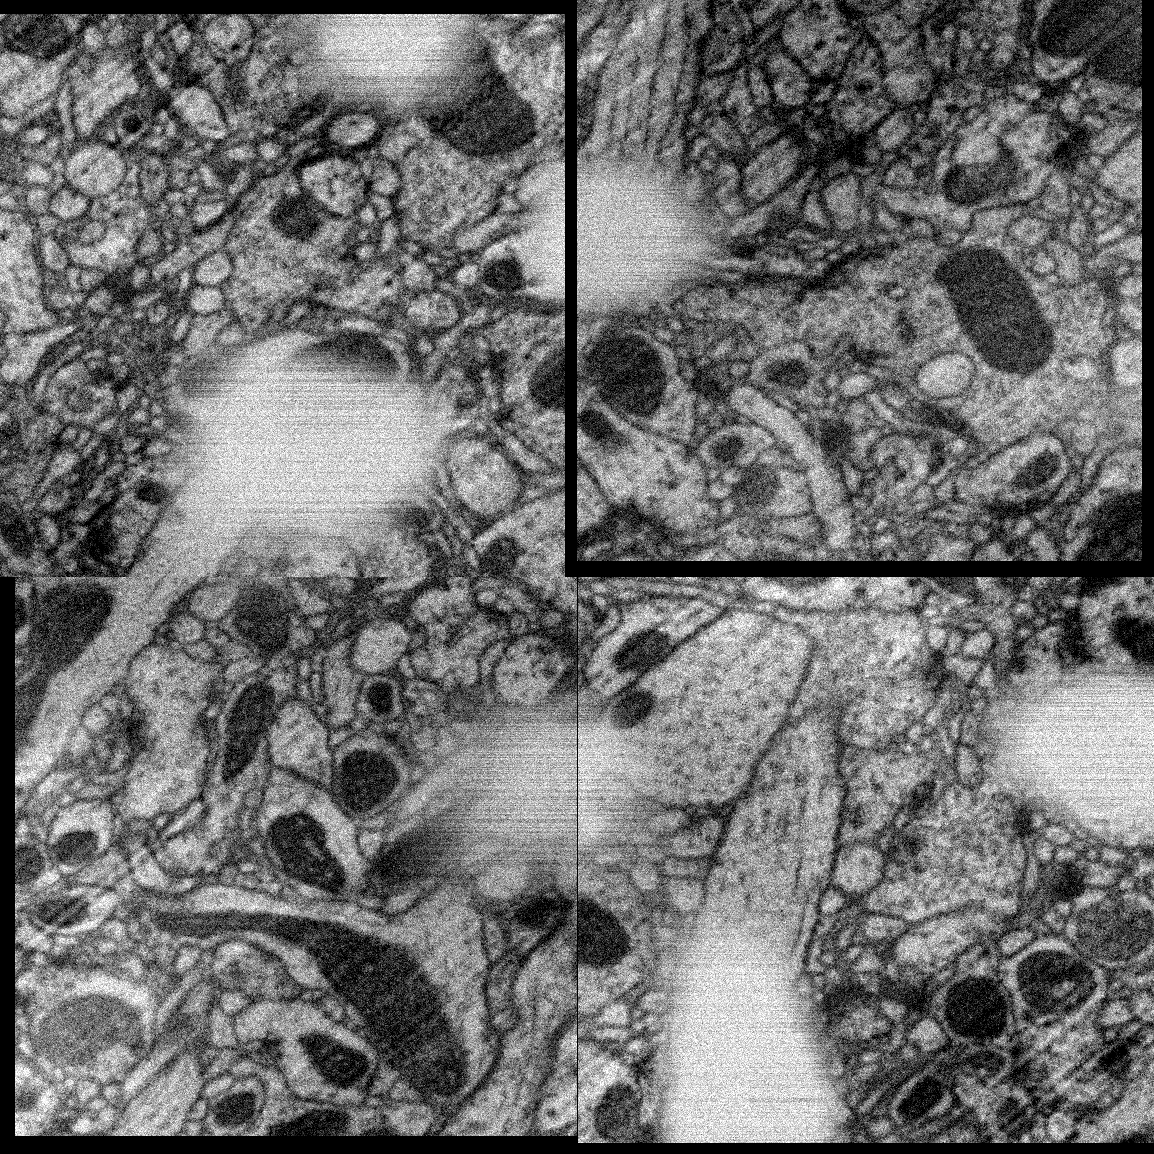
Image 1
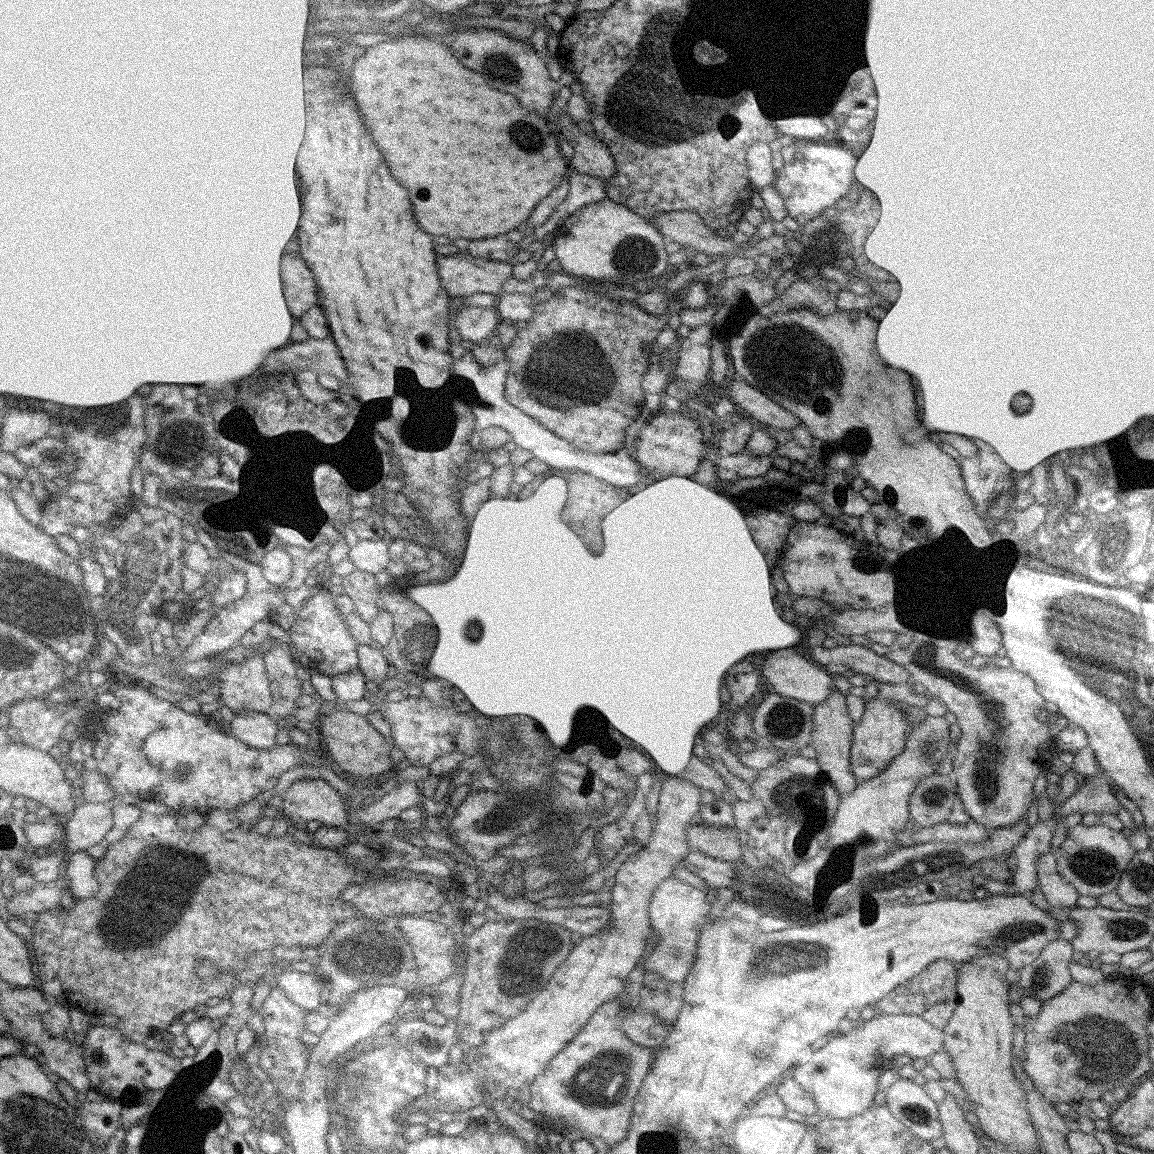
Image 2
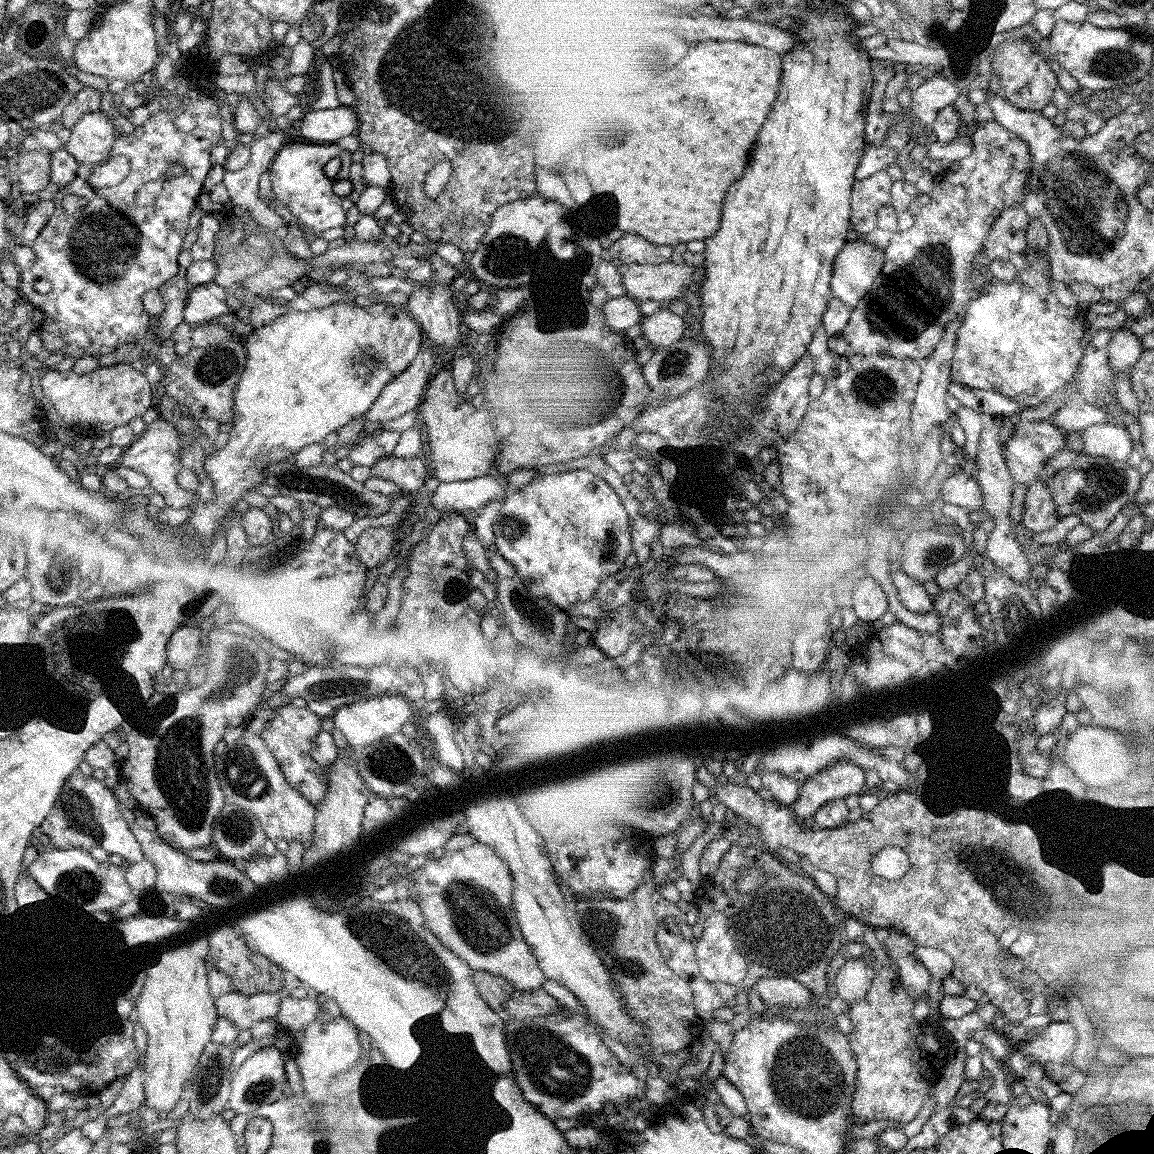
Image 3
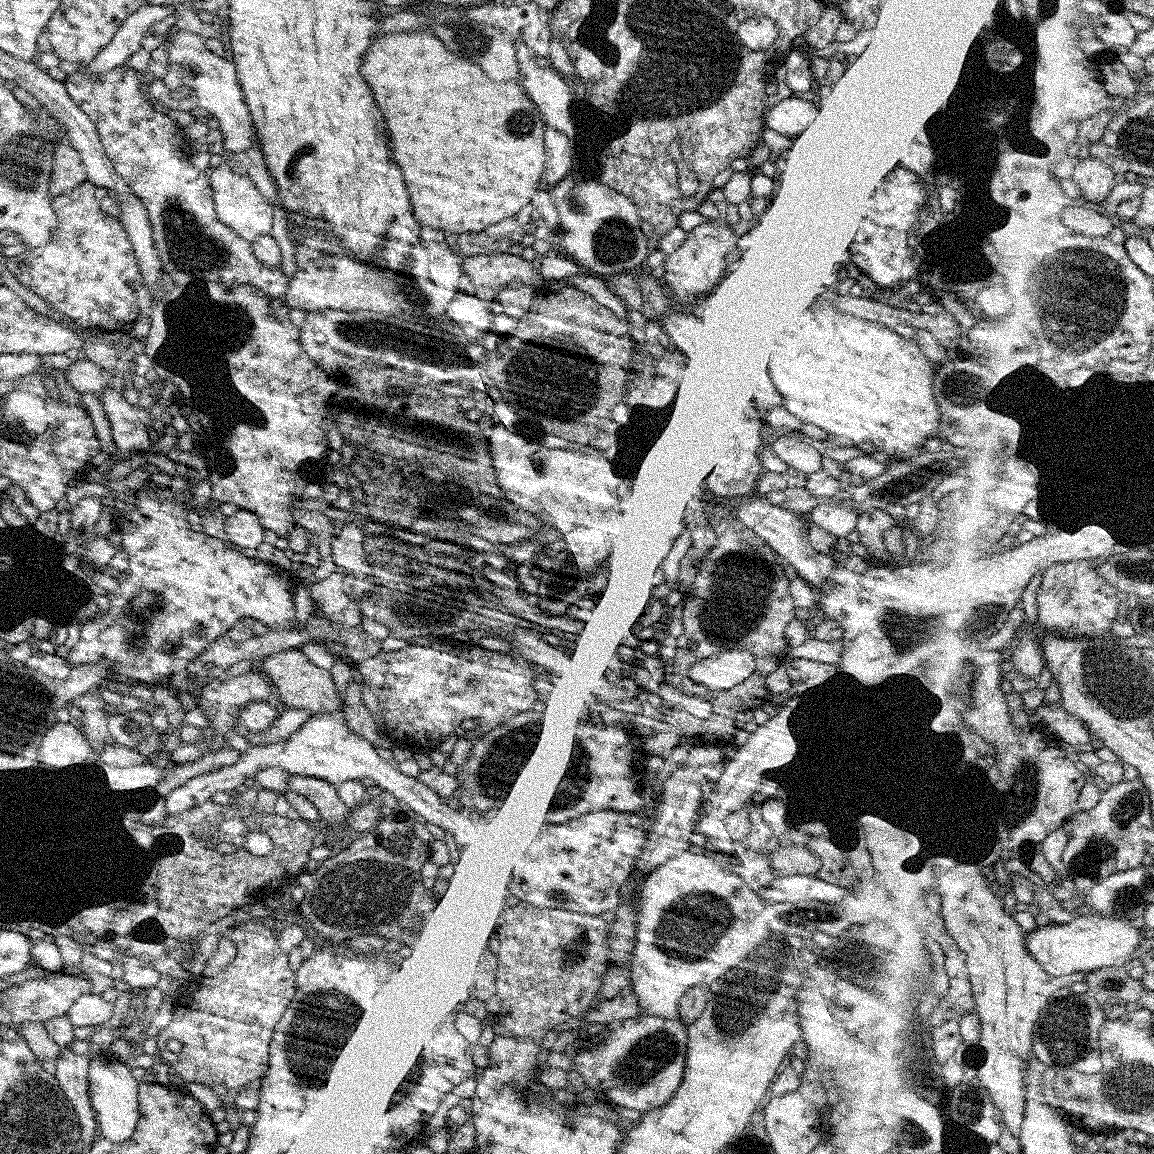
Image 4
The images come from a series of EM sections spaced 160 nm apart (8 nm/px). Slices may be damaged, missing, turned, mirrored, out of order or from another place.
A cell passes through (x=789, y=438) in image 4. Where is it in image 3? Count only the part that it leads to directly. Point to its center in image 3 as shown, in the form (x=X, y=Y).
(x=365, y=455)

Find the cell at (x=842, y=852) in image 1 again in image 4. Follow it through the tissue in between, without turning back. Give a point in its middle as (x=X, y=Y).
(x=243, y=210)

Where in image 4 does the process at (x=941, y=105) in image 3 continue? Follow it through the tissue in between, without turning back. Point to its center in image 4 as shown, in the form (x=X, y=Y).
(x=213, y=81)

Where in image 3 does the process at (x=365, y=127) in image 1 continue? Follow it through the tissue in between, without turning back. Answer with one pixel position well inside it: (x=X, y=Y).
(x=318, y=127)

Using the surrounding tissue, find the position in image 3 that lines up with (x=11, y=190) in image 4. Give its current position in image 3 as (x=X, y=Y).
(x=1093, y=244)

